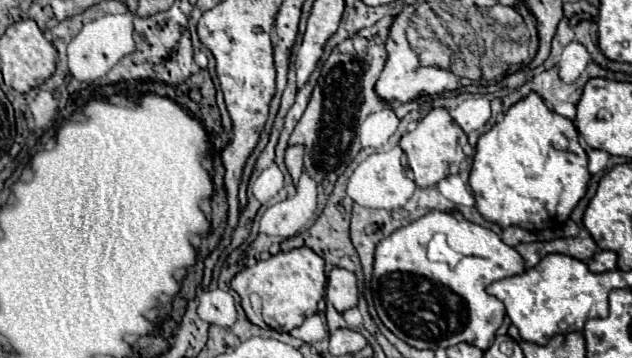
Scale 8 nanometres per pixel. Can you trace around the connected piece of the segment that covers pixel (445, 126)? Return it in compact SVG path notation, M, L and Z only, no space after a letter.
M436 108L430 110L412 132L406 132L402 136L400 148L408 156L408 168L414 172L416 184L420 188L428 188L428 186L436 186L442 178L450 174L458 174L460 162L464 160L462 146L466 146L466 142L468 138L464 130L454 122L450 112L444 108Z

